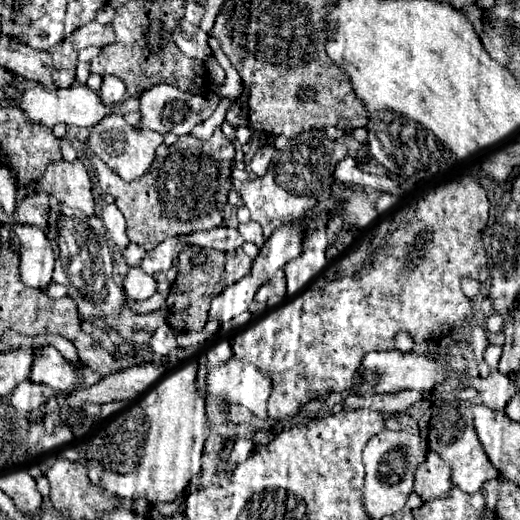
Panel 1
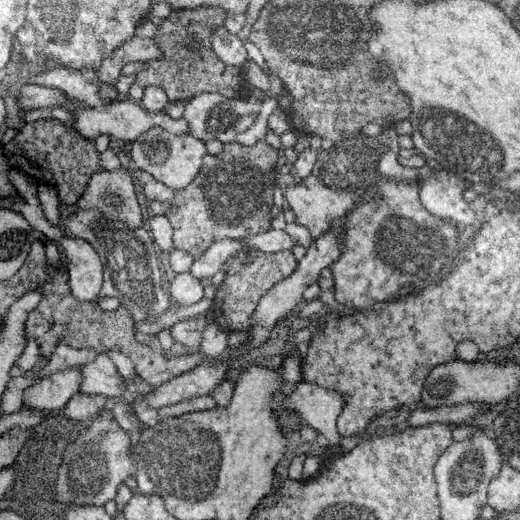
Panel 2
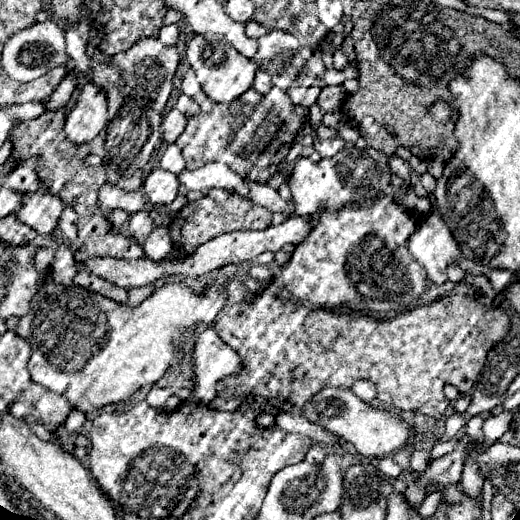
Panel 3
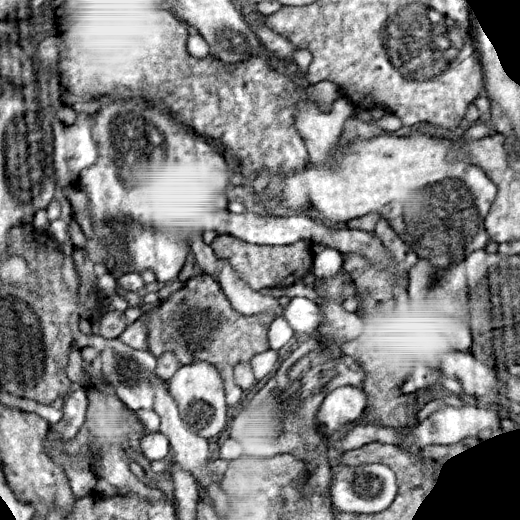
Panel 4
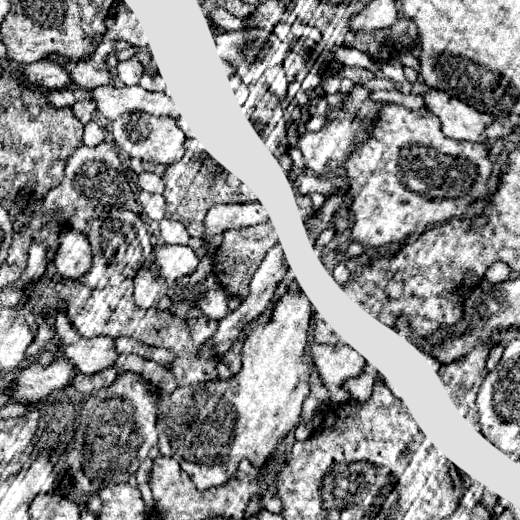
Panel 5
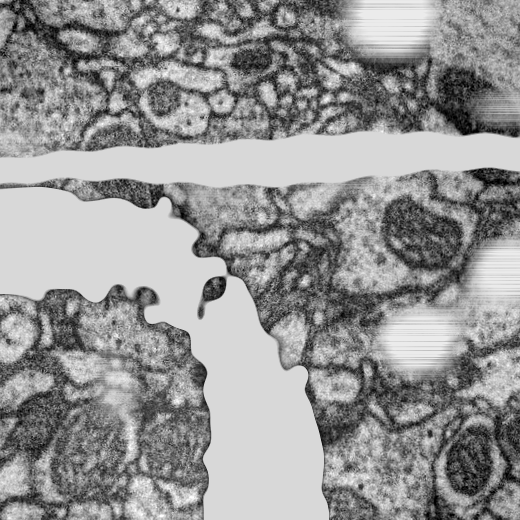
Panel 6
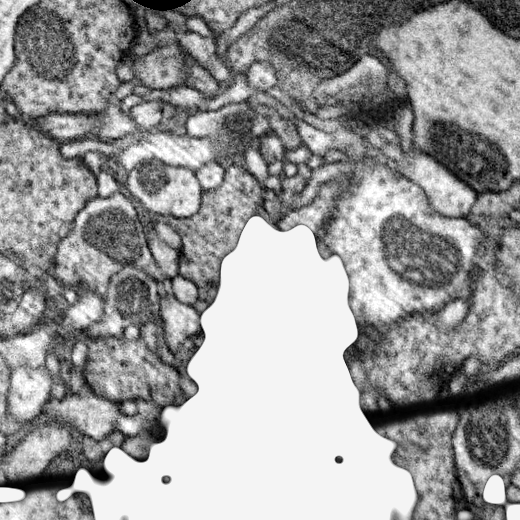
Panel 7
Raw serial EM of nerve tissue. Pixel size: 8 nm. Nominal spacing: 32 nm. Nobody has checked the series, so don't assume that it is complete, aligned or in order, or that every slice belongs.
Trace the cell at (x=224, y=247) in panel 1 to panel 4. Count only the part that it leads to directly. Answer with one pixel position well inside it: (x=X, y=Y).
(x=206, y=259)

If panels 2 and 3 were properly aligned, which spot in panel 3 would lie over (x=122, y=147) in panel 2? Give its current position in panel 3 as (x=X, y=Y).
(x=186, y=33)

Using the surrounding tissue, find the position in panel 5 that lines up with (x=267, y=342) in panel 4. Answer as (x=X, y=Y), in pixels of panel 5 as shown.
(x=170, y=218)

